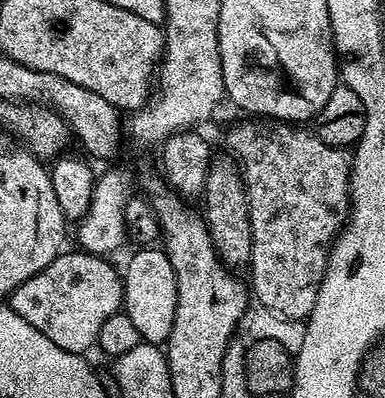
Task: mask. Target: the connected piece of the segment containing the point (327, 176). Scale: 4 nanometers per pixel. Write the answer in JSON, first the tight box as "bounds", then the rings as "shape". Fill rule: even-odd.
{"bounds":[225,119,351,321],"shape":[[[245,119],[238,125],[233,125],[229,129],[229,134],[225,137],[225,145],[228,156],[237,163],[237,168],[241,171],[241,178],[245,184],[245,194],[249,200],[249,214],[251,215],[251,231],[253,232],[253,256],[251,258],[251,270],[253,269],[253,285],[251,281],[251,293],[256,304],[262,309],[275,311],[281,317],[290,317],[293,321],[305,321],[309,312],[315,307],[317,302],[317,292],[321,286],[321,280],[325,274],[325,268],[329,262],[329,250],[337,234],[345,228],[345,223],[349,215],[349,171],[351,168],[351,153],[348,148],[340,145],[328,145],[323,143],[323,139],[317,137],[316,132],[307,130],[297,123],[279,121],[276,119]]]}

